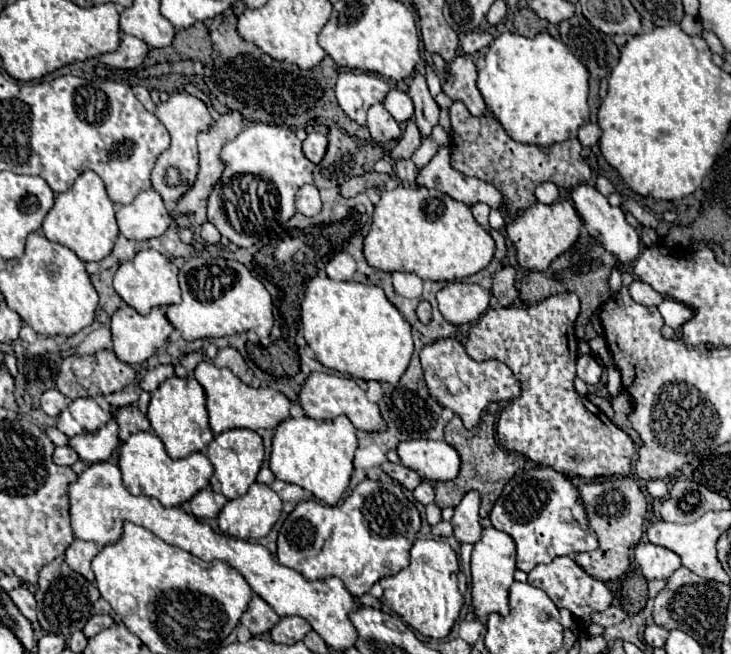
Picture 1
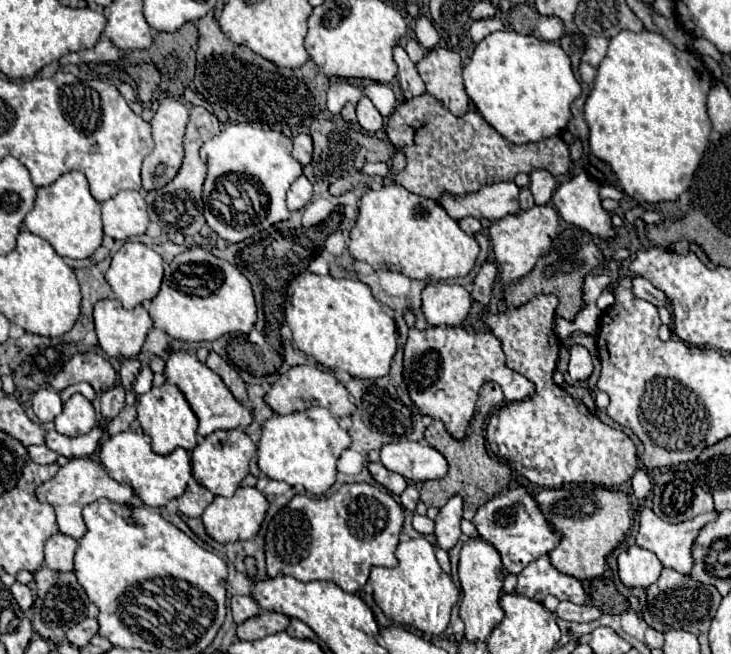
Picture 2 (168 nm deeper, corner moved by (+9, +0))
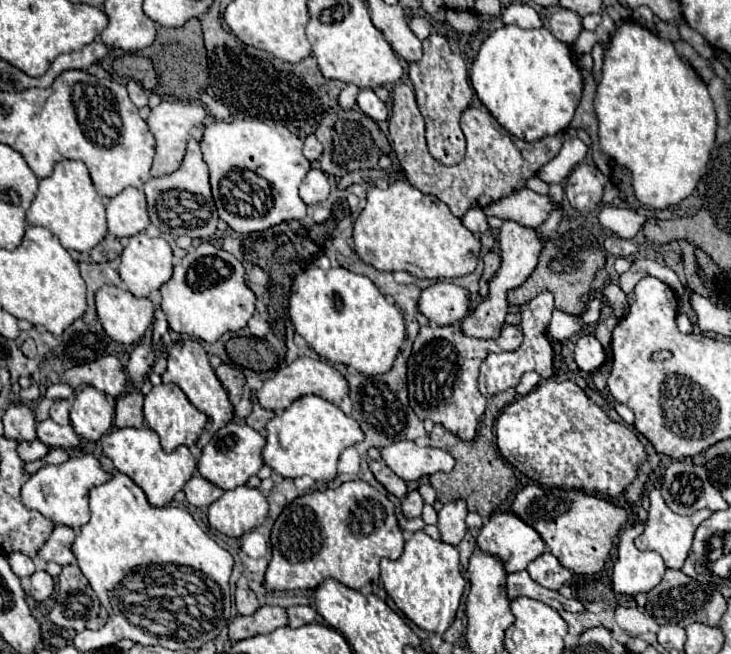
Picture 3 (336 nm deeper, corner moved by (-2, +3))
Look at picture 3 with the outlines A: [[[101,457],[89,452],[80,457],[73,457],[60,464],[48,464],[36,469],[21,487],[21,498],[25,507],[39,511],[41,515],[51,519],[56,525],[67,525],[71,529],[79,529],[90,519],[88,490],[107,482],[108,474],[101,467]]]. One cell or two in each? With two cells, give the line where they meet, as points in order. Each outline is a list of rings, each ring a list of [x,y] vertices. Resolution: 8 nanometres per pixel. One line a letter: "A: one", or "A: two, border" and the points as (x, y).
A: one

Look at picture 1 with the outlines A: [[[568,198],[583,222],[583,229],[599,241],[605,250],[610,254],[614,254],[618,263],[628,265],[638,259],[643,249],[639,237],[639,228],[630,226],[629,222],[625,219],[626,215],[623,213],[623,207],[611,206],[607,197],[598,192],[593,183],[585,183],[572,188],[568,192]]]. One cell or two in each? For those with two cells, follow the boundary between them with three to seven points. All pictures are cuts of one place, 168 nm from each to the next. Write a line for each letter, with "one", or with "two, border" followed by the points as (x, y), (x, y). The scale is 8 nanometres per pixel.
A: one

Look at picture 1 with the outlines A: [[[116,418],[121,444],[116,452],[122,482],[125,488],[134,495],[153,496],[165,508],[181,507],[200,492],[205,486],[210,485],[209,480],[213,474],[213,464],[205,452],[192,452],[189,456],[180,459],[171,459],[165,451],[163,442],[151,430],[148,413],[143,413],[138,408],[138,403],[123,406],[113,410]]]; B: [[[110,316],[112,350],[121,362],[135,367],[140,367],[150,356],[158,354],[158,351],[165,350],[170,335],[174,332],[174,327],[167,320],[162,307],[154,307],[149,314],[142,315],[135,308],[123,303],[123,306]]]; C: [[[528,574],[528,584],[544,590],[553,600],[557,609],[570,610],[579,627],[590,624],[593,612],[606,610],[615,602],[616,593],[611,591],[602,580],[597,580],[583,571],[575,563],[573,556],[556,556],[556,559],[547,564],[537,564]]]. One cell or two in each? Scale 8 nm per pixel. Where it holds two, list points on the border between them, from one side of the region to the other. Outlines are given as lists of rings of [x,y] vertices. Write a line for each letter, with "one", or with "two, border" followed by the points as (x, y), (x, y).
A: two, border (150, 430), (132, 433), (121, 442)
B: one
C: one

